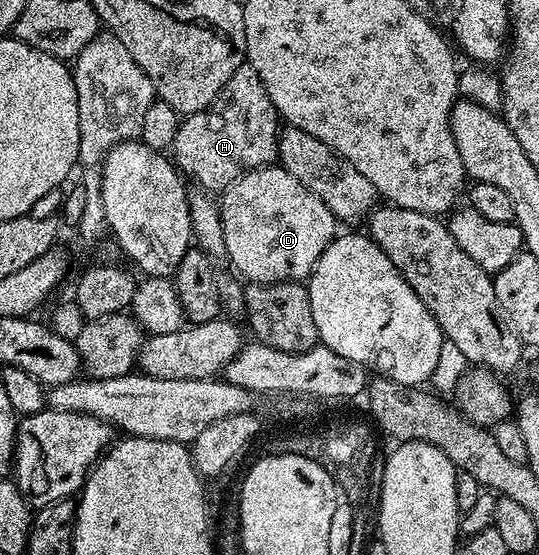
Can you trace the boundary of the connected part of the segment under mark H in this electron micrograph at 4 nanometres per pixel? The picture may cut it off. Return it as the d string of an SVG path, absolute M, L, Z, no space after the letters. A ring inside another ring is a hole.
M244 62L233 74L233 78L229 78L226 86L219 91L215 103L211 104L206 112L194 112L192 116L182 117L173 145L173 160L180 173L187 178L192 176L202 191L219 194L227 185L242 178L244 172L253 168L265 168L278 161L280 131L281 117L265 90L265 82L261 82L257 70L253 70L250 64Z

